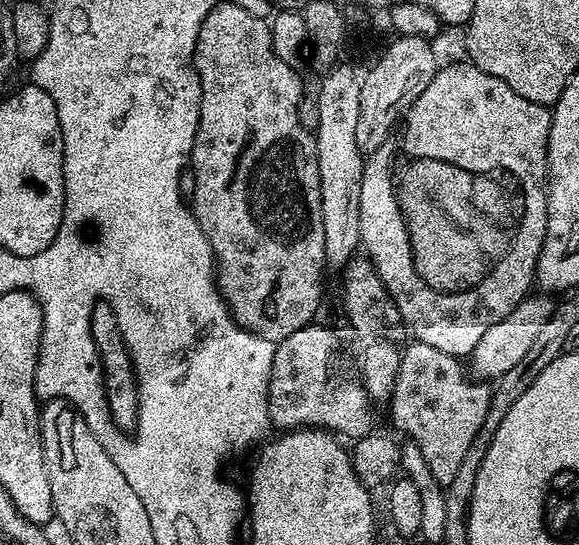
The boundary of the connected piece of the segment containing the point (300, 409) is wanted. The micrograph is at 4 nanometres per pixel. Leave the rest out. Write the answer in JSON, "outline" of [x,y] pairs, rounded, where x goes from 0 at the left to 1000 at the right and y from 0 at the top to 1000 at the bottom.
{"outline":[[[553,591],[508,606],[501,620],[477,631],[470,692],[463,703],[463,776],[472,787],[509,789],[544,782],[589,802],[617,798],[615,763],[639,761],[644,743],[617,692],[613,697],[594,683],[580,683],[579,661],[580,617]]]}

